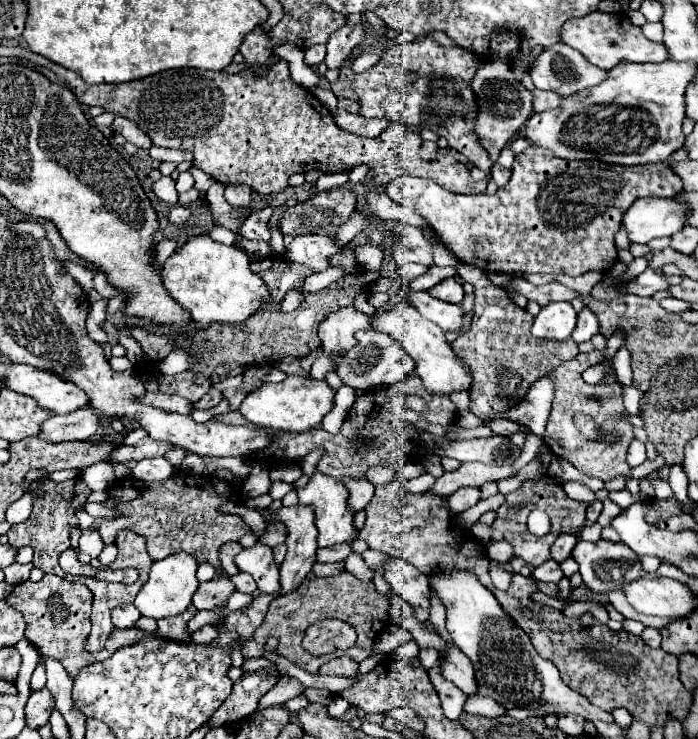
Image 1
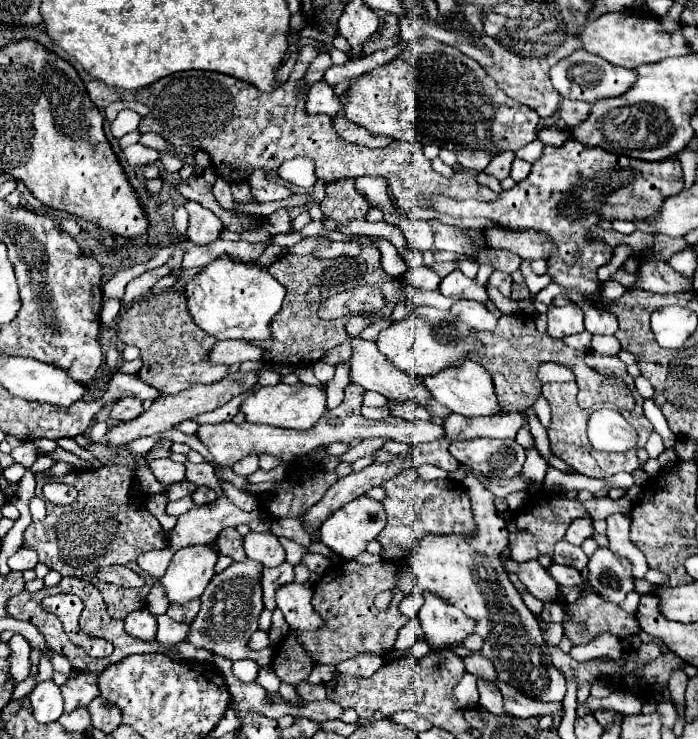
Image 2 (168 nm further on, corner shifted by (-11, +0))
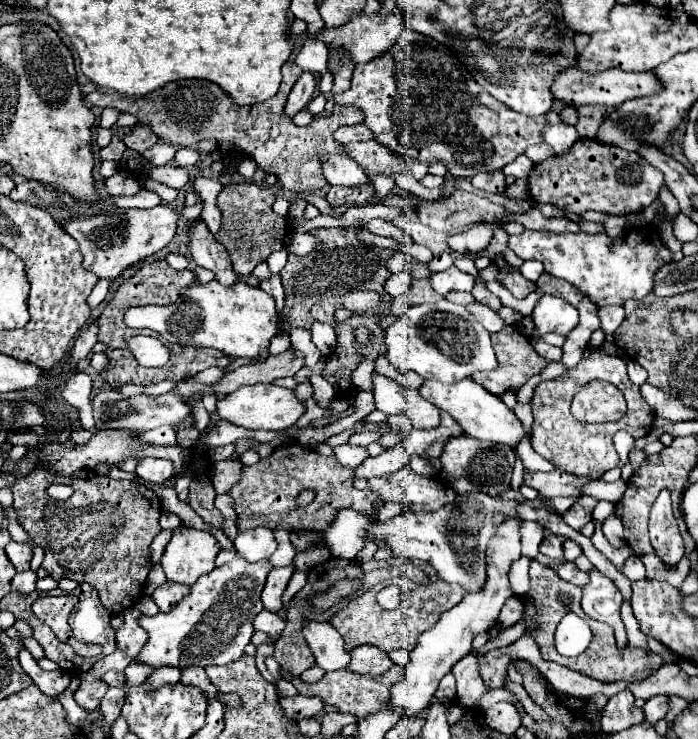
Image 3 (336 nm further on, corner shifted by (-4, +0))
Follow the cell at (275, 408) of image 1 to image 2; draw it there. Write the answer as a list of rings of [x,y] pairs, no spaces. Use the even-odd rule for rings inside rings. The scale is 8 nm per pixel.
[[[274,385],[274,387],[258,387],[252,395],[248,395],[240,411],[246,415],[248,423],[266,423],[274,427],[284,427],[284,429],[308,429],[314,427],[320,415],[326,411],[326,393],[318,387],[312,385]]]

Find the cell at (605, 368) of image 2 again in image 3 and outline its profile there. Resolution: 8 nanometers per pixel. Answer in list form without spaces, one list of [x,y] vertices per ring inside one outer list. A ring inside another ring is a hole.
[[[587,347],[583,359],[573,369],[569,369],[561,379],[539,383],[533,393],[531,405],[533,405],[533,417],[535,417],[533,433],[531,433],[533,449],[547,461],[555,463],[561,471],[569,471],[573,475],[585,475],[589,479],[599,479],[605,471],[619,465],[619,453],[615,451],[615,445],[613,445],[613,435],[617,431],[627,431],[635,439],[645,437],[651,431],[653,419],[655,419],[651,407],[641,397],[639,387],[629,381],[625,361],[617,355],[607,355],[605,351],[593,349],[593,347]],[[593,379],[609,381],[623,391],[627,399],[627,413],[619,421],[589,425],[589,423],[579,423],[577,419],[573,419],[569,411],[571,399],[583,383],[593,381]]]

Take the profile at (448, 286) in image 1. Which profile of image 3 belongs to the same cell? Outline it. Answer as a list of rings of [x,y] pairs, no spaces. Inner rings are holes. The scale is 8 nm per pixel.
[[[451,267],[447,271],[433,273],[431,285],[439,295],[447,295],[449,291],[473,291],[475,277],[459,271],[457,267]]]

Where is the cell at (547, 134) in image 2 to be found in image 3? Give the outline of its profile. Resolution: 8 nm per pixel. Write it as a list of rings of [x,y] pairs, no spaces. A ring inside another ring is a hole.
[[[549,111],[546,116],[547,125],[543,129],[543,141],[549,143],[557,155],[563,155],[579,139],[579,135],[575,127],[561,123],[561,117],[555,111]]]

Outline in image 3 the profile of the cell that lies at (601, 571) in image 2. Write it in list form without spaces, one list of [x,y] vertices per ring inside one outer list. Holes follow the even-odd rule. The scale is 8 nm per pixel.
[[[599,569],[589,571],[589,583],[583,587],[583,611],[615,629],[618,647],[627,644],[627,633],[623,629],[623,621],[619,617],[619,607],[623,603],[623,595],[617,585],[603,575]]]

